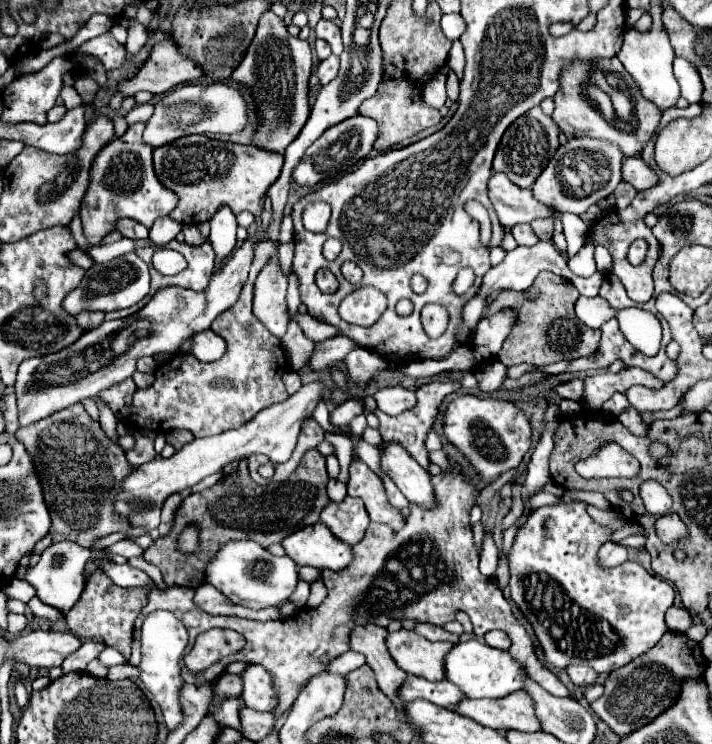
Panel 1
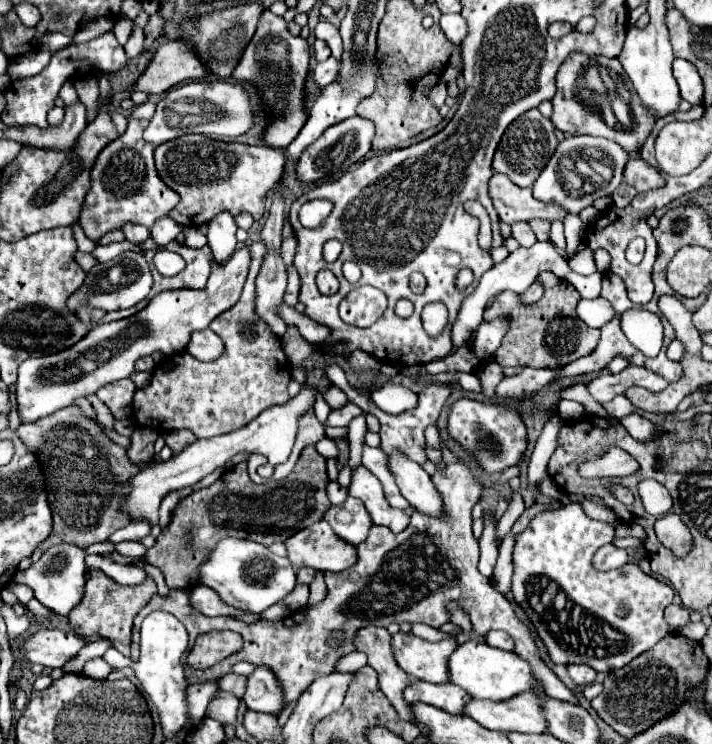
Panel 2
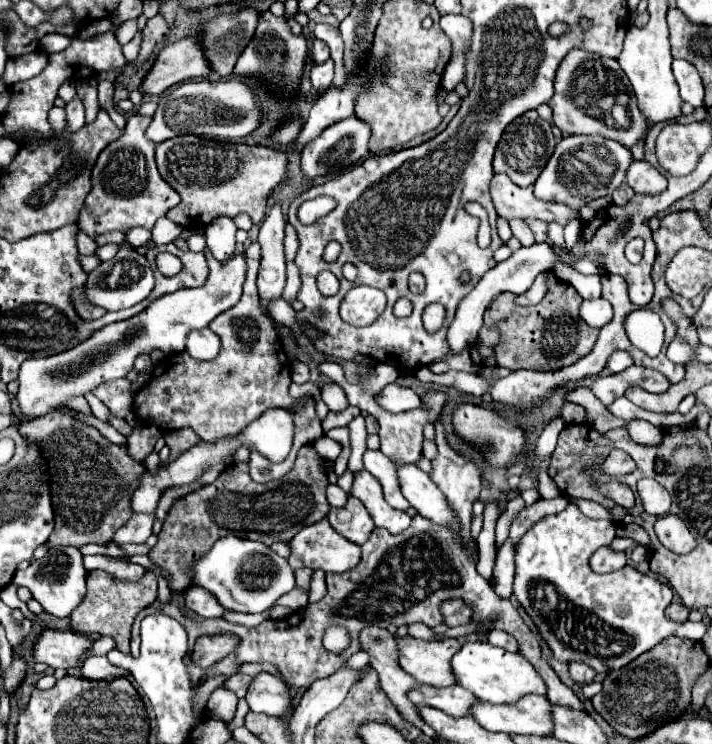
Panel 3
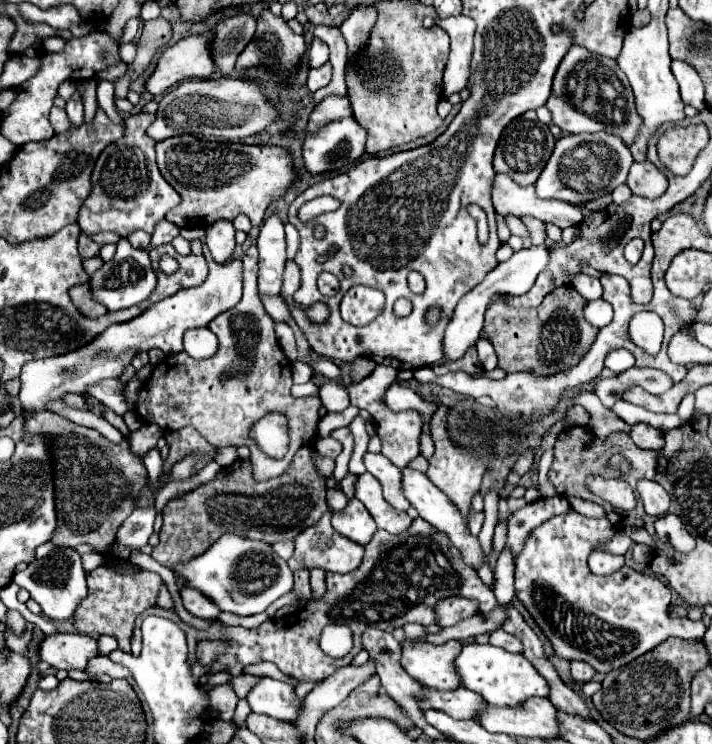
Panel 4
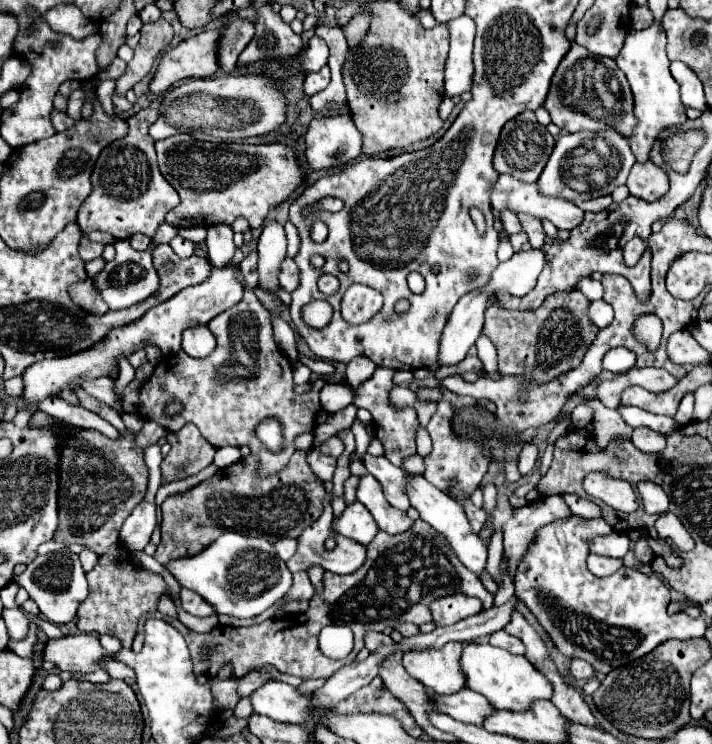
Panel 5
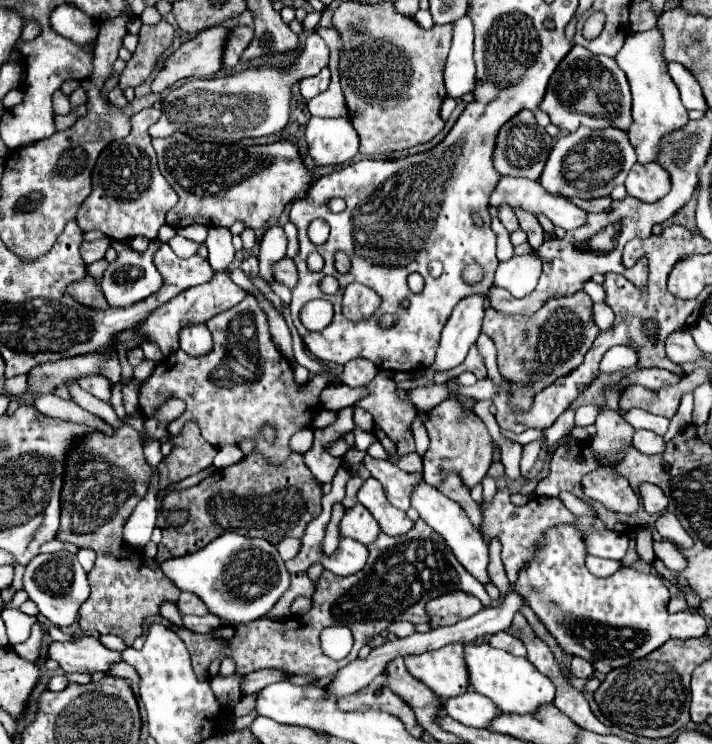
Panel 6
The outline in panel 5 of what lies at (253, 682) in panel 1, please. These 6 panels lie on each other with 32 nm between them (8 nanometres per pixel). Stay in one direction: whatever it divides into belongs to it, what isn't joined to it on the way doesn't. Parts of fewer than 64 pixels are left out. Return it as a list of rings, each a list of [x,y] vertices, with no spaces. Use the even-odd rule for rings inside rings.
[[[268,680],[258,690],[250,694],[250,702],[256,714],[268,716],[276,722],[302,724],[310,720],[308,696],[300,696],[298,690],[290,684]]]

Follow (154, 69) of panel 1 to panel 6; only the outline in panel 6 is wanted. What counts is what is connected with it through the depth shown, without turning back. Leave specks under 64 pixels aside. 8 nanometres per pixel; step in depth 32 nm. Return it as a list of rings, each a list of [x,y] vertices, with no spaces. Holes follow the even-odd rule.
[[[214,26],[214,28],[198,32],[194,38],[180,44],[180,48],[166,58],[160,72],[156,74],[156,78],[151,84],[152,92],[162,94],[166,88],[170,88],[174,82],[178,82],[182,78],[210,78],[216,72],[220,72],[222,70],[222,48],[224,48],[226,34],[228,34],[228,28]]]

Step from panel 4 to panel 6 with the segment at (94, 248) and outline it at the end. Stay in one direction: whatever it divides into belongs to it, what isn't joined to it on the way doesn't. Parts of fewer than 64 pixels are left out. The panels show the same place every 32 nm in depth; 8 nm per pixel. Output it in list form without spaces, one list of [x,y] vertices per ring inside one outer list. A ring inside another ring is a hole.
[[[84,240],[82,246],[80,246],[82,260],[84,260],[86,264],[90,264],[90,262],[94,262],[94,260],[104,258],[104,252],[106,252],[108,246],[110,246],[108,240],[98,240],[98,242],[86,242],[86,240]]]

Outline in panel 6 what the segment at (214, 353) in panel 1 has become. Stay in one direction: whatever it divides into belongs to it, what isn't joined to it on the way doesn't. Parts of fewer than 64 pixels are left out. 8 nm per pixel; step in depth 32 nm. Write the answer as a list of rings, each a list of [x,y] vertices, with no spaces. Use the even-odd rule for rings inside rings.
[[[194,324],[188,328],[182,328],[180,332],[180,348],[188,356],[206,356],[212,350],[212,334],[208,332],[206,324]]]

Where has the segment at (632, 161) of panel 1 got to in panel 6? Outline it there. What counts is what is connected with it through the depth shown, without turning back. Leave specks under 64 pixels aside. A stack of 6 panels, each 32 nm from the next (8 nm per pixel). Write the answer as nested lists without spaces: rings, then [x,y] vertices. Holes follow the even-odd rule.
[[[634,164],[624,182],[630,196],[642,202],[656,202],[670,192],[670,176],[658,164]]]

